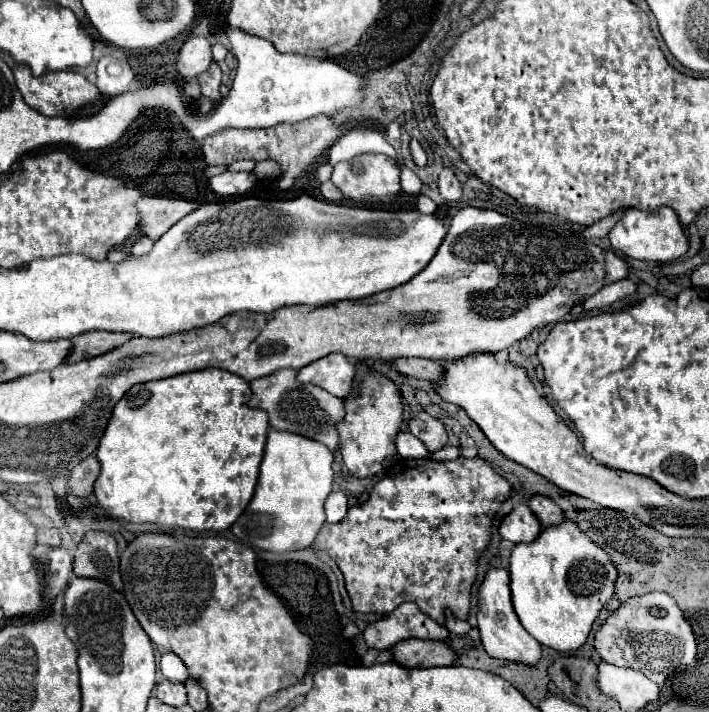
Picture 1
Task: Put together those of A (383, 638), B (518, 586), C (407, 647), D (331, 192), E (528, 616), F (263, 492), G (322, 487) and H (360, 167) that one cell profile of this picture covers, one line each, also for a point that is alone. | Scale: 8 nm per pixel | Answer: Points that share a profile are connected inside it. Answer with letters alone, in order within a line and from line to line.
A
B E
C
D
F G
H

